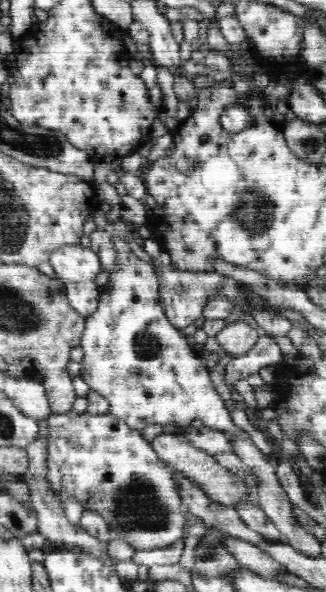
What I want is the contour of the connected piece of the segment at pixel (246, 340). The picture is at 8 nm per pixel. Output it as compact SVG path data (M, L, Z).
M232 319L218 332L215 339L226 354L236 358L246 354L259 338L261 331L252 329L248 323Z

